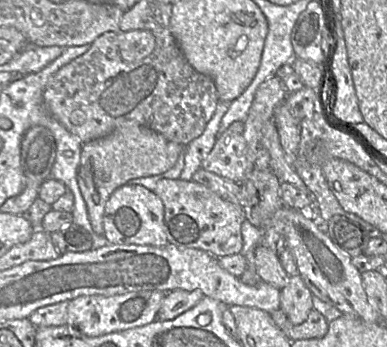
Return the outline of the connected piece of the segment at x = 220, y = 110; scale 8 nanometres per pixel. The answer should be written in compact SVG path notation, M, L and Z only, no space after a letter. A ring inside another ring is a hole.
M219 101L215 113L208 122L204 132L185 146L185 164L179 179L190 181L194 173L201 168L203 159L214 147L218 139L218 130L223 116L227 113L231 102Z

